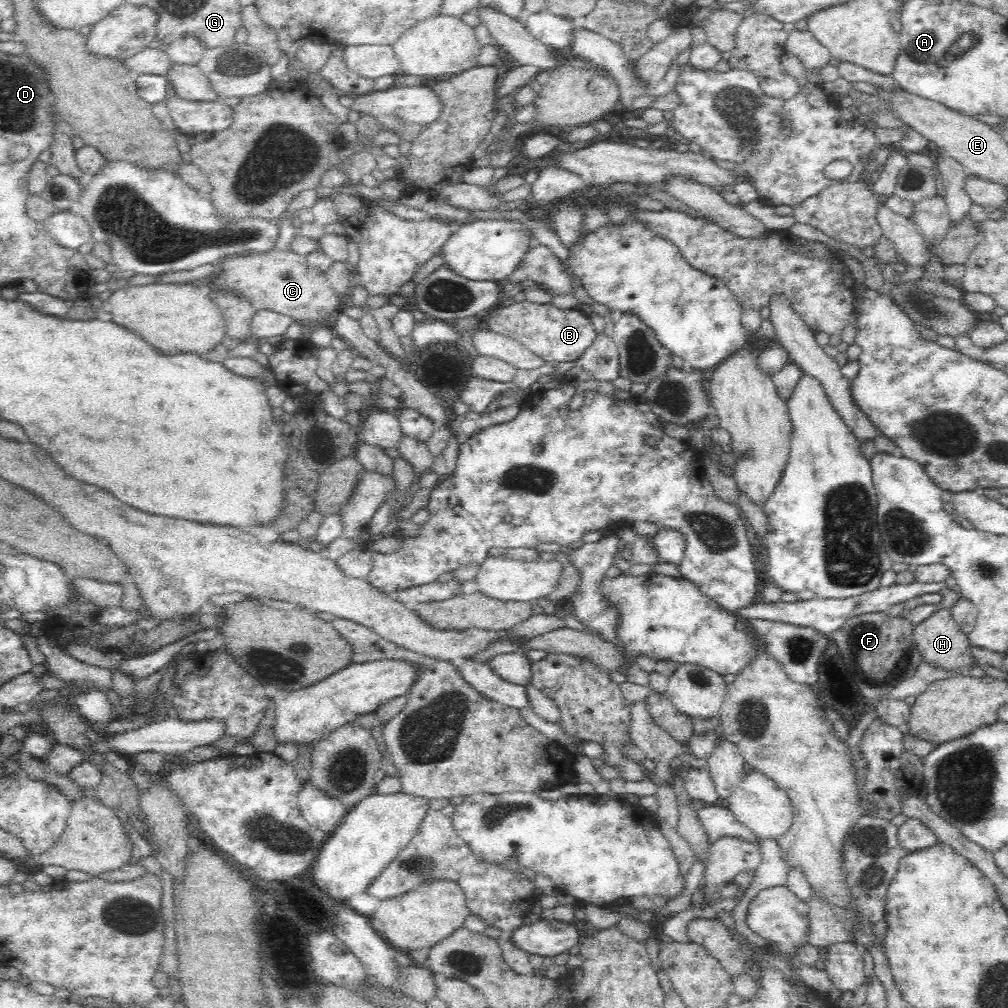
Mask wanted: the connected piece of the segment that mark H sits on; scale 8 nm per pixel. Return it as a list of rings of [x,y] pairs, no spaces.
[[[941,607],[930,618],[913,627],[913,644],[920,654],[921,661],[931,668],[938,668],[955,675],[969,675],[976,664],[969,654],[969,637],[963,634],[950,616],[950,609]]]

